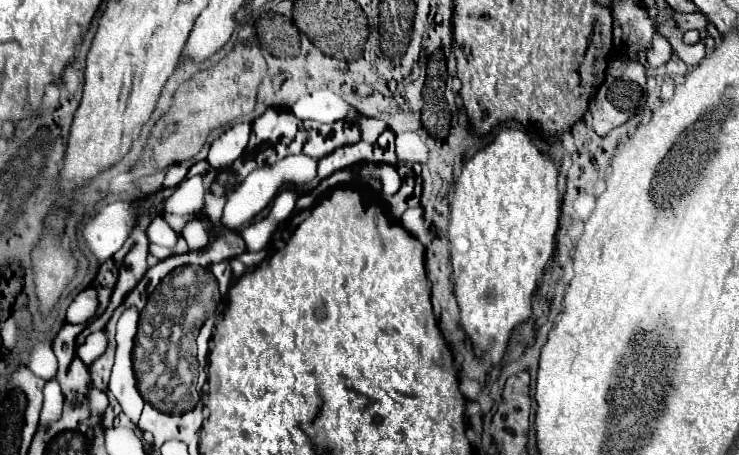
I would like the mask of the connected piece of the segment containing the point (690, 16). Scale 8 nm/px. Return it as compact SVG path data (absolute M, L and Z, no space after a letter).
M672 11L672 17L676 21L676 27L680 27L682 31L688 31L688 29L698 29L698 31L704 31L706 29L706 23L708 23L708 17L704 13L676 13Z

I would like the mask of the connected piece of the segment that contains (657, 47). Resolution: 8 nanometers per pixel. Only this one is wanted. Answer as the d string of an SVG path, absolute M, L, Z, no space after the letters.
M658 29L654 31L654 37L652 37L652 47L646 51L646 61L650 67L660 67L664 65L672 55L672 45L666 37L662 37L658 33Z

